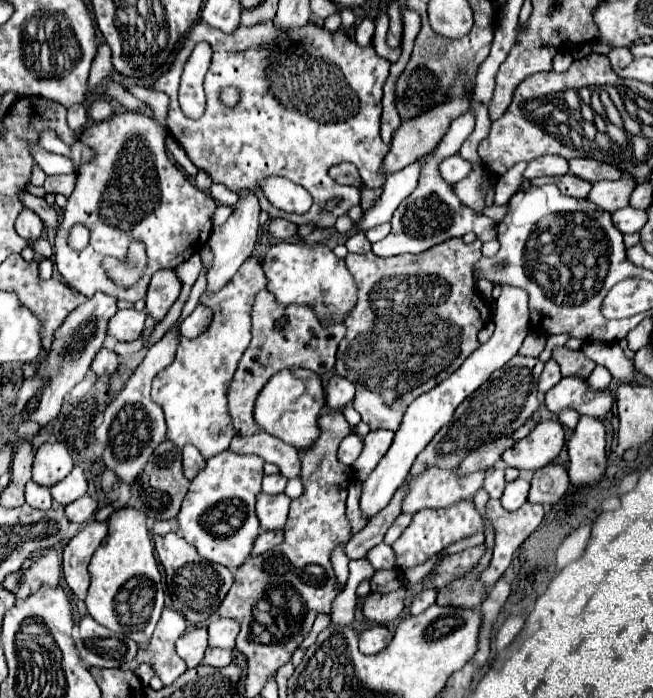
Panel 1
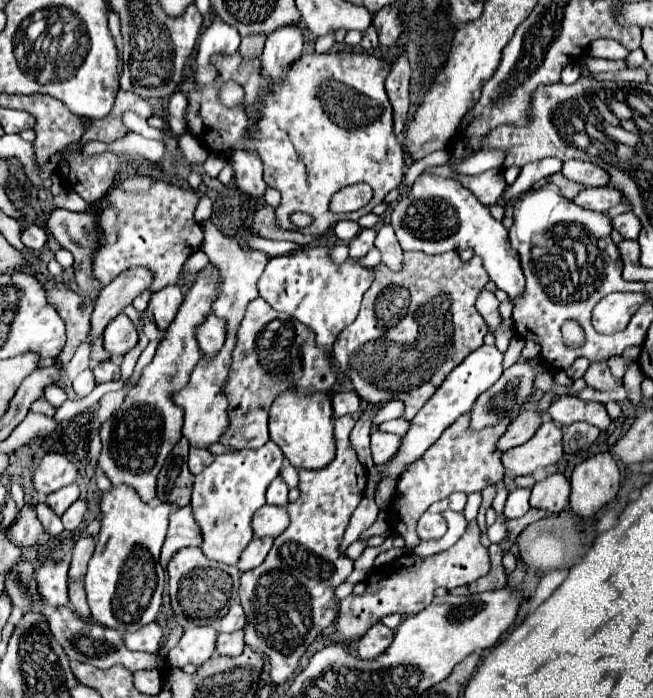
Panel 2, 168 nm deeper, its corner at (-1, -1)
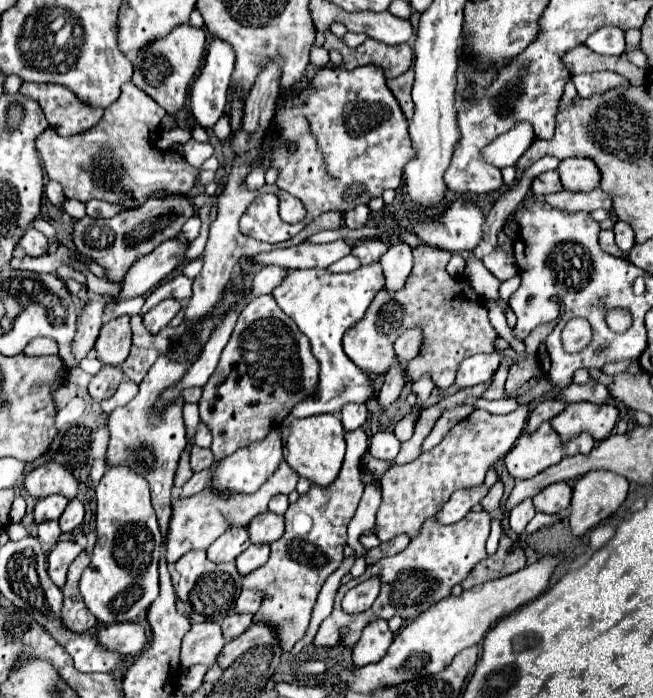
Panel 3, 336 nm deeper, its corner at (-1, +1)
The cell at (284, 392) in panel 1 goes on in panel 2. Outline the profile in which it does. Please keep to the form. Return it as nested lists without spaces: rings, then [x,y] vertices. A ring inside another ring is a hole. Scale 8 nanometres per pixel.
[[[283,392],[269,412],[271,440],[281,448],[291,466],[299,470],[321,470],[335,458],[333,408],[329,394],[309,394],[299,398],[295,392]]]

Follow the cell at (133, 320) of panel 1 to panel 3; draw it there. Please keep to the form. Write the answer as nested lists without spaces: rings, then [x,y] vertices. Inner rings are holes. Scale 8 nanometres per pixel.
[[[117,316],[109,320],[95,342],[95,352],[97,358],[103,364],[119,366],[123,360],[127,360],[131,350],[131,326],[129,326],[129,316]]]

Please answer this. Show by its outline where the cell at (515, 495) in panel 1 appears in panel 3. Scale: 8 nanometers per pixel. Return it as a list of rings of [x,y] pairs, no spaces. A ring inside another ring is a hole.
[[[527,498],[527,500],[519,502],[519,504],[511,510],[511,522],[509,522],[509,524],[511,524],[511,528],[513,528],[517,534],[523,534],[527,522],[529,522],[533,516],[535,516],[535,508],[533,508],[533,504],[531,504],[531,498]]]

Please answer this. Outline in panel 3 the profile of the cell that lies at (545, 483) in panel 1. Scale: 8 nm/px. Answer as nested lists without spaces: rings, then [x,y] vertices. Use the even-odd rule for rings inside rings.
[[[555,482],[547,488],[543,488],[535,498],[533,498],[533,506],[539,512],[547,512],[547,514],[559,514],[561,510],[569,508],[571,504],[571,486],[567,482]]]

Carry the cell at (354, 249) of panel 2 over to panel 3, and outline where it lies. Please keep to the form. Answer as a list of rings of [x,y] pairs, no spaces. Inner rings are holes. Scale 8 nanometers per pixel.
[[[365,238],[365,240],[355,242],[351,254],[357,256],[361,260],[361,264],[371,264],[371,262],[377,262],[385,250],[387,250],[385,242],[377,240],[377,238]]]

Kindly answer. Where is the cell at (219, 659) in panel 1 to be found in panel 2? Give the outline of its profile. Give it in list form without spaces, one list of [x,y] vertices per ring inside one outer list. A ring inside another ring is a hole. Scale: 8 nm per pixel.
[[[235,630],[231,634],[219,634],[217,638],[217,652],[221,656],[237,656],[243,652],[243,630]]]

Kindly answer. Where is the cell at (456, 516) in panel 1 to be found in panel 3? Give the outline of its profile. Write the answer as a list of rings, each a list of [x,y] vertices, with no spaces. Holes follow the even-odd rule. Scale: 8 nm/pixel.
[[[485,486],[455,490],[451,494],[451,498],[443,504],[443,508],[435,514],[435,520],[439,520],[439,524],[455,524],[455,522],[459,522],[461,518],[465,518],[465,514],[471,510],[471,506],[479,504],[479,500],[485,494],[487,494]]]

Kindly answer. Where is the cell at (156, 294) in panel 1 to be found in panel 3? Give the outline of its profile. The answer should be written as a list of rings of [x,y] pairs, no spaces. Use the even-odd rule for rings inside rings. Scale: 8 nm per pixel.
[[[167,298],[167,300],[159,302],[157,306],[153,306],[153,308],[145,314],[143,324],[145,324],[145,328],[147,328],[149,332],[155,334],[155,332],[159,332],[161,328],[165,328],[165,326],[177,316],[179,310],[181,310],[181,302],[175,300],[175,298]]]

